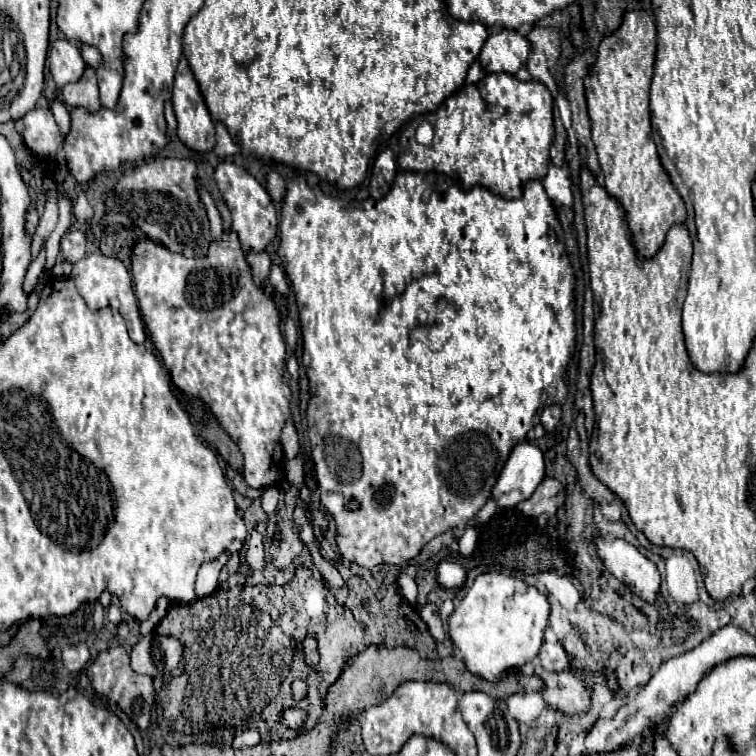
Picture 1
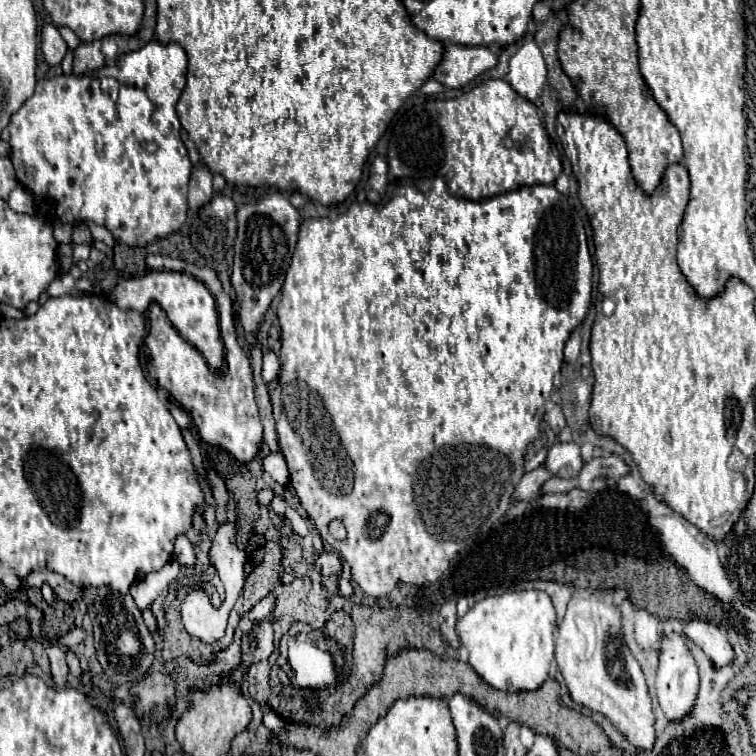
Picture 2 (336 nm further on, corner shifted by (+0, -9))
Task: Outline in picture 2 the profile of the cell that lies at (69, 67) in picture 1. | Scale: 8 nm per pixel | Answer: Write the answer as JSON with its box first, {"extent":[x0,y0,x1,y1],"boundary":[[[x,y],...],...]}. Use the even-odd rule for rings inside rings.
{"extent":[41,24,67,66],"boundary":[[[45,24],[41,28],[41,52],[45,56],[45,62],[49,66],[55,66],[55,64],[61,64],[65,52],[67,52],[67,44],[65,40],[61,38],[59,30],[55,24]]]}

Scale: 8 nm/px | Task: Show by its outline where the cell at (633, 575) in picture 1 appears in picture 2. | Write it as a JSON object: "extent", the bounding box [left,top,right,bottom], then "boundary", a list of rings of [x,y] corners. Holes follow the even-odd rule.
{"extent":[683,620,735,666],"boundary":[[[689,620],[685,622],[683,634],[691,638],[715,662],[715,666],[727,666],[735,660],[733,646],[721,626],[707,620]]]}

